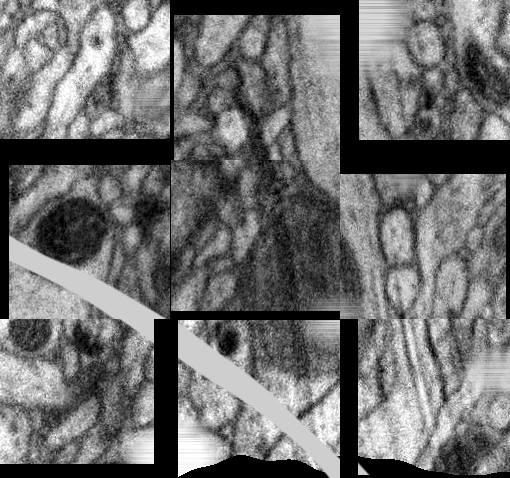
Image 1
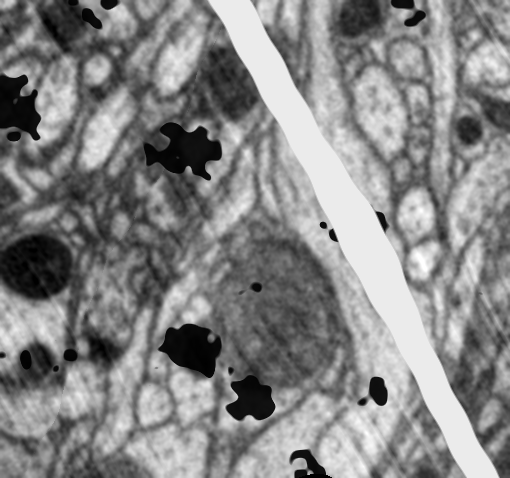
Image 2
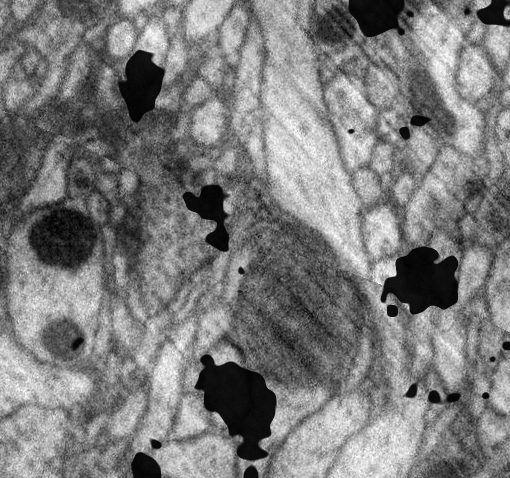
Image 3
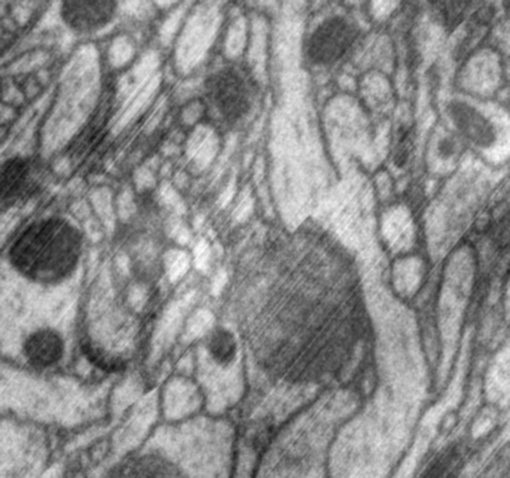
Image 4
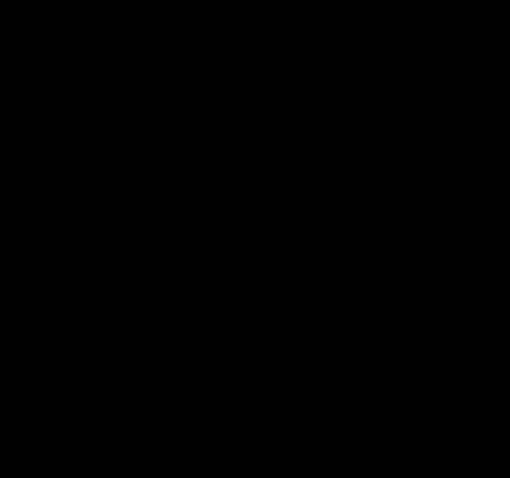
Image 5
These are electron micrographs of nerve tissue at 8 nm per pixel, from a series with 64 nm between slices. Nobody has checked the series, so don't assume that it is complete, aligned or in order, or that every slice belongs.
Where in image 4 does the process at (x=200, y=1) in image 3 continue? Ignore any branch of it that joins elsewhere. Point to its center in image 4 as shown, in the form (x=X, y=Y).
(x=205, y=22)

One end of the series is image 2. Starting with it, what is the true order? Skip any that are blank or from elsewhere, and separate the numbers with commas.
2, 4, 1, 3

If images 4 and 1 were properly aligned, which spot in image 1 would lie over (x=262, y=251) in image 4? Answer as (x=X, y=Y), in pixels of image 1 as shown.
(x=292, y=208)

